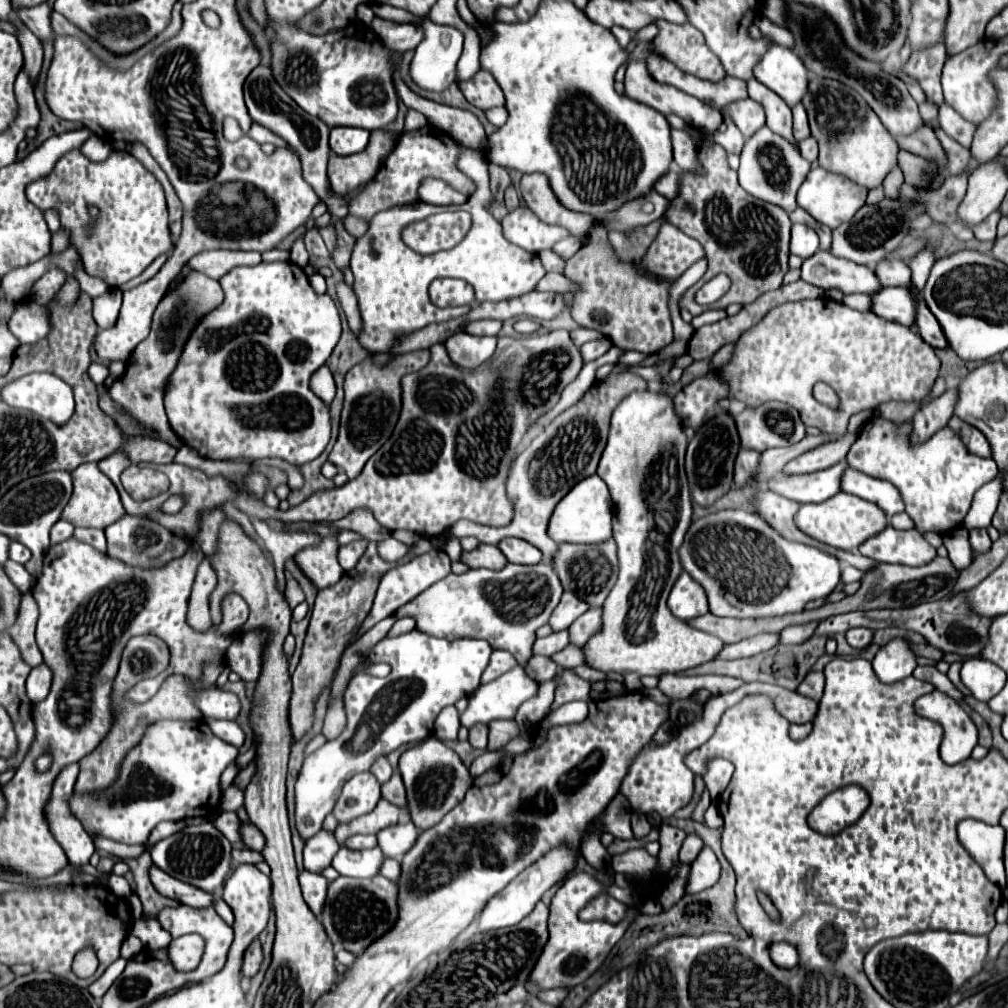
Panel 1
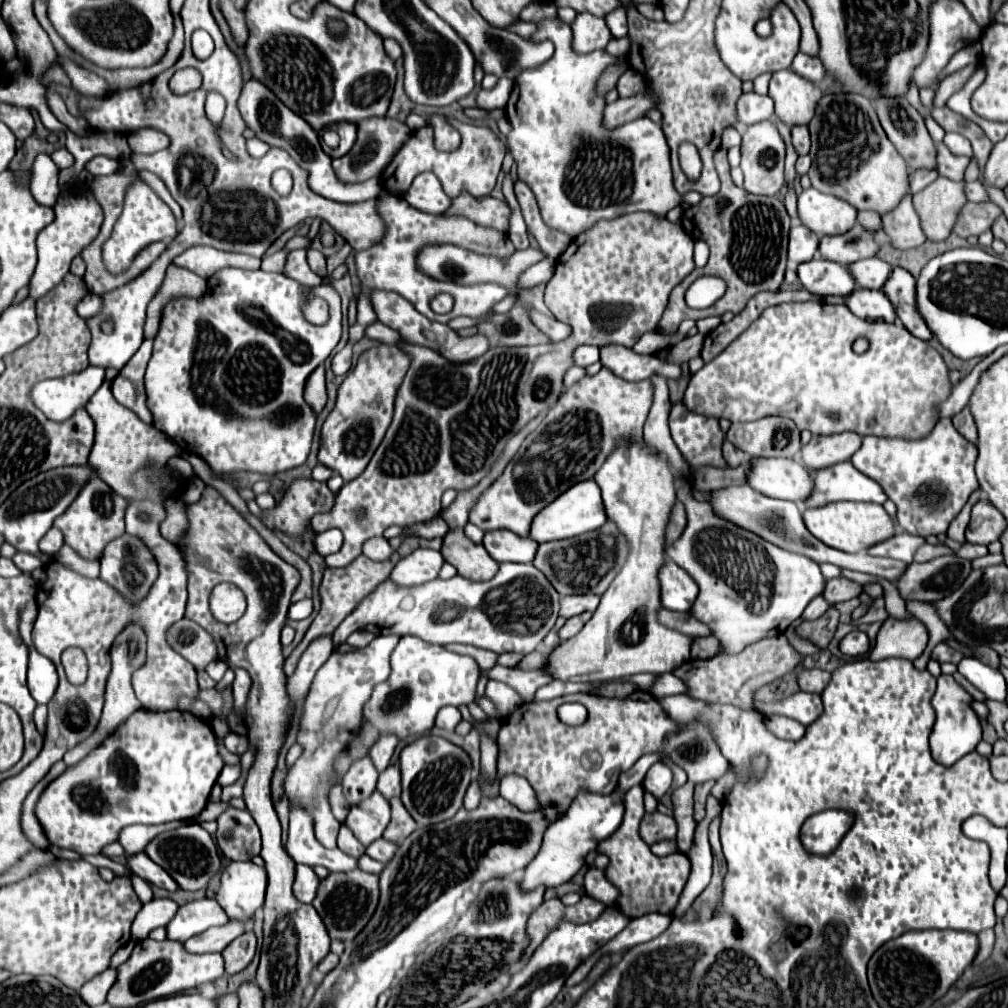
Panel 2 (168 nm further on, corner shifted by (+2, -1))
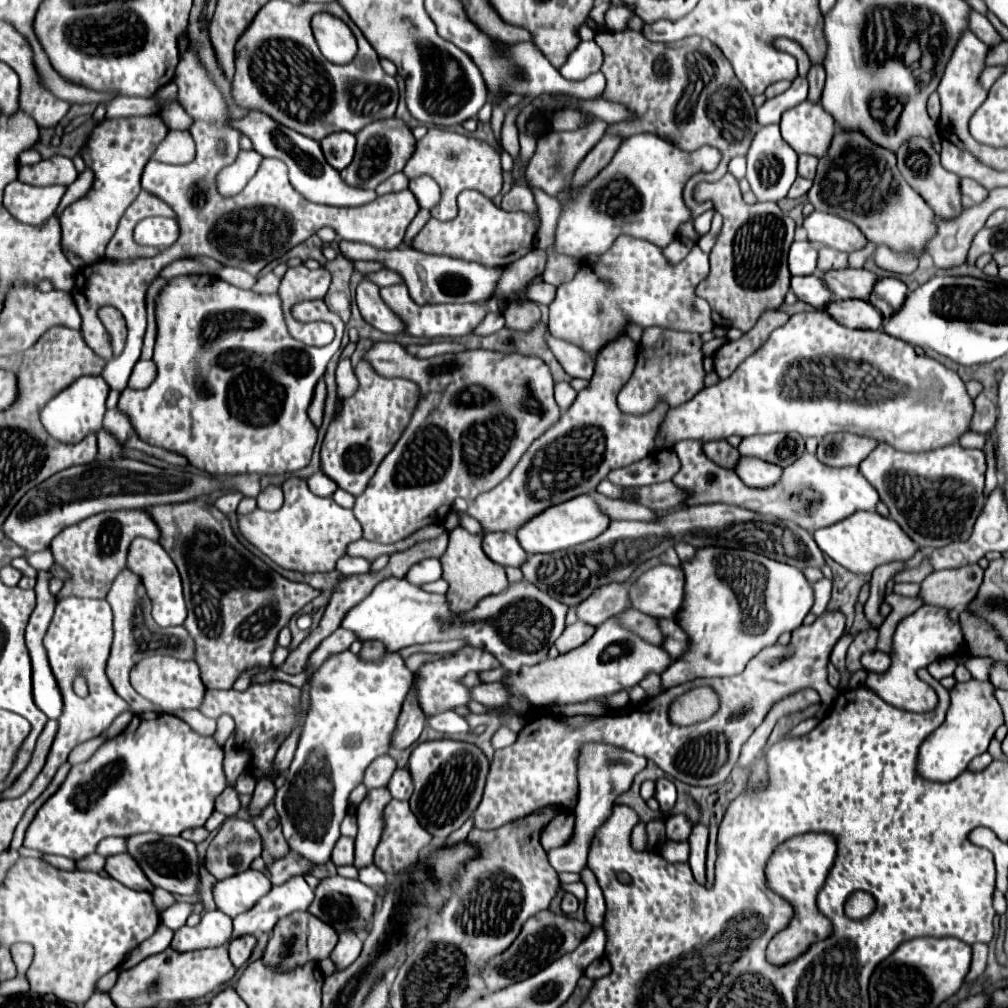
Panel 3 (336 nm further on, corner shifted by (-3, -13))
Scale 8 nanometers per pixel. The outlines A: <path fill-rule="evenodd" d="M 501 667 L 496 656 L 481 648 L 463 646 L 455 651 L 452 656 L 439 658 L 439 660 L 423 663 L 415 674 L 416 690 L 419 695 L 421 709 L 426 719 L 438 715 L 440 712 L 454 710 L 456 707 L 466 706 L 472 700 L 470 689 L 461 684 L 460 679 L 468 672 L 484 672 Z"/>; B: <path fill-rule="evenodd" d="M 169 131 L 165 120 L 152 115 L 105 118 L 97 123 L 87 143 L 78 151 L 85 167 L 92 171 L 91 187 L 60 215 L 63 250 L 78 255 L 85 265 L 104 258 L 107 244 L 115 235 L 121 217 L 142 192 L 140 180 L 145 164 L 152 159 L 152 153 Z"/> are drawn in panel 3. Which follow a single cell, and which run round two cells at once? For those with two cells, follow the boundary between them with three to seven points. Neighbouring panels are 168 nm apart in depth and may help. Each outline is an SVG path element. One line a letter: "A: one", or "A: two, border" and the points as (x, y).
A: one
B: one

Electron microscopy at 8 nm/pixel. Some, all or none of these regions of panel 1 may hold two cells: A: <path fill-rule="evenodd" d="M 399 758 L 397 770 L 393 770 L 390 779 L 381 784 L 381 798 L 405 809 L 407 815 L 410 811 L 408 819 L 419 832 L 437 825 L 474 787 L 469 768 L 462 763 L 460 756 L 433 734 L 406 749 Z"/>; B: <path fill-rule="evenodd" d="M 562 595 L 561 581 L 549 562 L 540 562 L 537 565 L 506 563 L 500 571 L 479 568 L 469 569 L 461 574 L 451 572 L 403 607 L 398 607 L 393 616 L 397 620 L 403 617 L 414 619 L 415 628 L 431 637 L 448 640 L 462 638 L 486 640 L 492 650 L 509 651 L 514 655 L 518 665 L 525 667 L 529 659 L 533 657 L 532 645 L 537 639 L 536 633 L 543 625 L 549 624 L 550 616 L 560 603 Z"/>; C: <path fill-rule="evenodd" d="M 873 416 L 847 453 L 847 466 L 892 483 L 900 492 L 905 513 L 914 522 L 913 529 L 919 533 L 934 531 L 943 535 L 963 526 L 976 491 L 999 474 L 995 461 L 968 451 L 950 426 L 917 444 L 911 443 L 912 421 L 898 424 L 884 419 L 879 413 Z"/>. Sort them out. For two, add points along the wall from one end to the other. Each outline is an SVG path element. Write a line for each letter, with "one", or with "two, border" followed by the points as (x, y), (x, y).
A: two, border (398, 769), (405, 790), (405, 809)
B: one
C: one

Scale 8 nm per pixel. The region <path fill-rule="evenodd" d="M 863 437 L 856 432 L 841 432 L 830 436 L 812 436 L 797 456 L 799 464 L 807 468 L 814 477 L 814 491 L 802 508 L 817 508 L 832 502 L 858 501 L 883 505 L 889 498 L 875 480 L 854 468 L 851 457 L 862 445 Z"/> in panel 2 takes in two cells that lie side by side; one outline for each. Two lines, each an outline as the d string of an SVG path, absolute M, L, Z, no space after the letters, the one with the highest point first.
M841 432L830 436L812 436L797 456L799 464L810 473L828 468L840 462L850 461L862 445L863 437L856 432Z
M840 462L813 473L814 491L802 508L817 508L832 502L858 501L883 505L889 498L875 480L854 468L852 462Z

